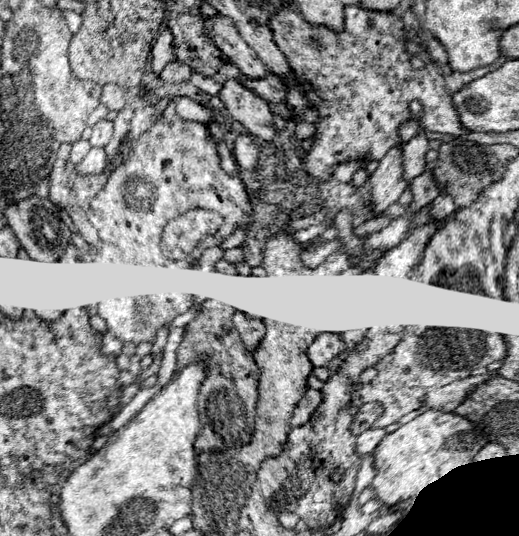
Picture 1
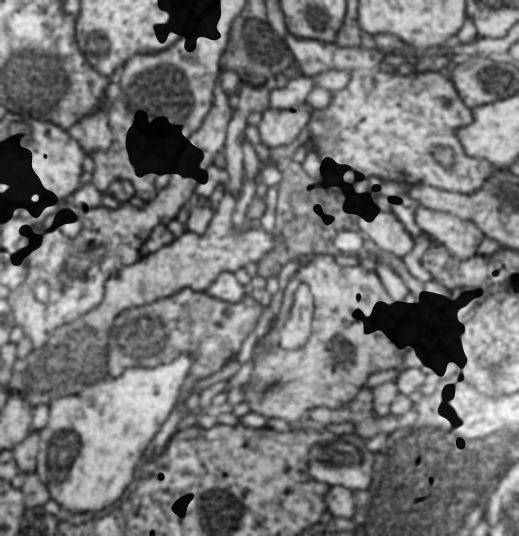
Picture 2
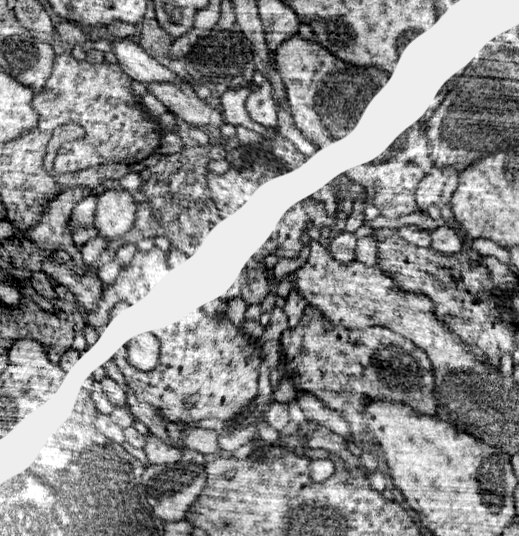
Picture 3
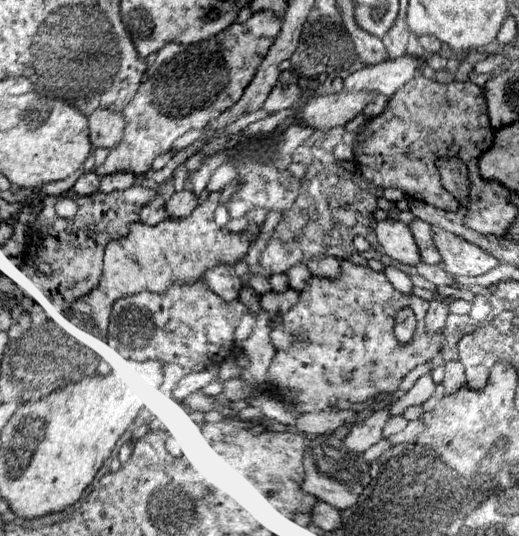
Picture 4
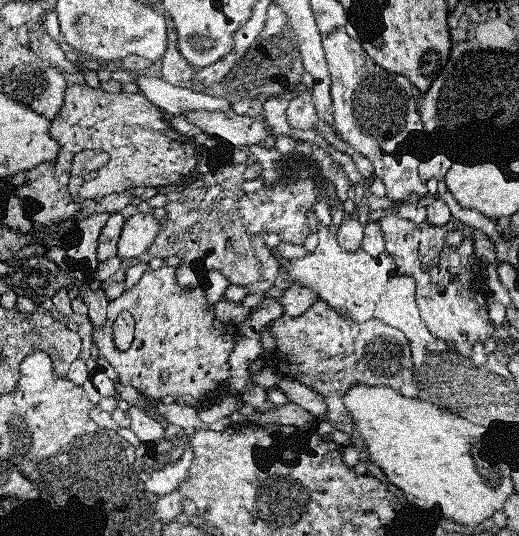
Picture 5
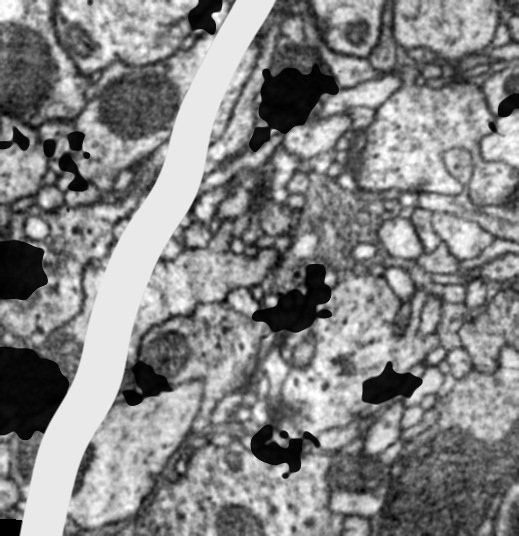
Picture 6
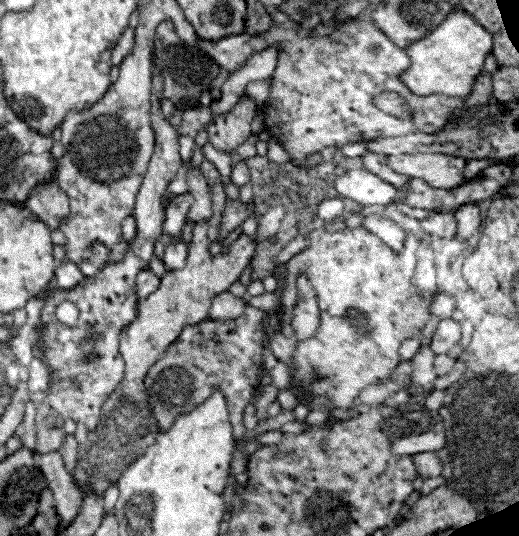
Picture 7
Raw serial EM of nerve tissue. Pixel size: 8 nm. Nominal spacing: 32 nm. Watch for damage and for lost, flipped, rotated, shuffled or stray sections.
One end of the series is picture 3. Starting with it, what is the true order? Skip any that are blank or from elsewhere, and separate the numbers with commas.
3, 5, 4, 6, 7, 2, 1

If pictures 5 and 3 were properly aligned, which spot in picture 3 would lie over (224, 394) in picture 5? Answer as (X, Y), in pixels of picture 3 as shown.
(252, 417)

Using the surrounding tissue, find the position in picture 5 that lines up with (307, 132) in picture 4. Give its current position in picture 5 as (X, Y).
(259, 152)

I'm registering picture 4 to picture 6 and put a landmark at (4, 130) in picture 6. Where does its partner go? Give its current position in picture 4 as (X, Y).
(56, 113)

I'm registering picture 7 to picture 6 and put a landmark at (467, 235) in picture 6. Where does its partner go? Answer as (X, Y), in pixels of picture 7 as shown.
(439, 166)

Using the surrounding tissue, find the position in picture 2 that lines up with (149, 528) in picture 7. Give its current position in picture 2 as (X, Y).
(65, 470)

